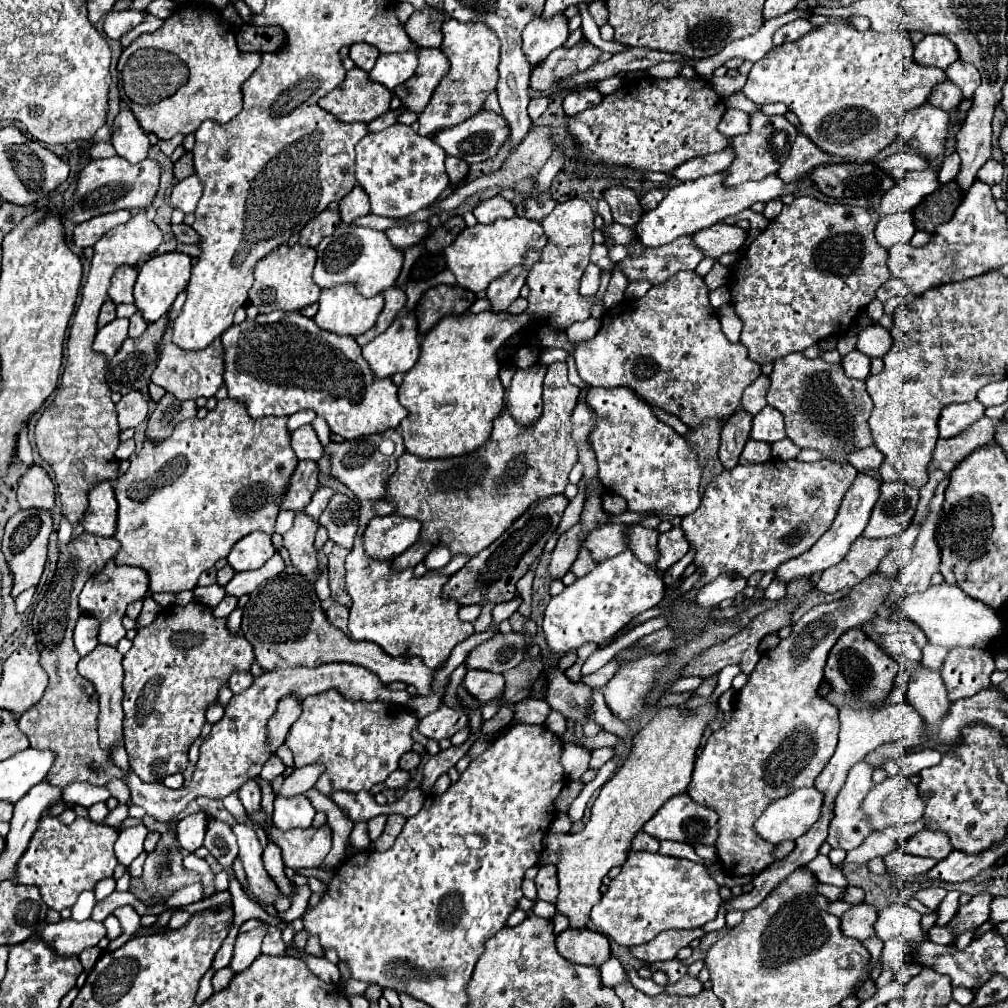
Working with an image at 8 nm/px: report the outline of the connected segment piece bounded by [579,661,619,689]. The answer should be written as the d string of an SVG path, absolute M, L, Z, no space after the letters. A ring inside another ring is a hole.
M609 661L609 663L607 663L605 667L601 667L599 671L591 673L591 675L581 675L579 683L589 685L591 689L601 689L601 687L611 679L611 675L615 673L615 667L619 667L619 665L615 665L615 661Z

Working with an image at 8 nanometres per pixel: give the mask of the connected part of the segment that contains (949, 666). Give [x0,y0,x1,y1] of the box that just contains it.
[941,649,993,703]

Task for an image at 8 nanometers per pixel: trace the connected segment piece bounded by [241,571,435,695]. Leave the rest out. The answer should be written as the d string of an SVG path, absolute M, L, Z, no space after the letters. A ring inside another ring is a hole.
M279 573L277 577L261 583L249 595L245 605L241 631L245 639L253 645L255 661L263 671L277 671L287 667L317 667L323 663L355 663L371 673L375 673L383 685L393 681L403 681L417 687L419 695L429 693L435 669L421 663L419 657L389 657L379 649L379 645L369 641L353 641L343 631L333 627L315 595L313 585L299 573Z

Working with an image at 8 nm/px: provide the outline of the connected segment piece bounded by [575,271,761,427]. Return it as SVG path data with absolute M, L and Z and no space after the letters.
M681 271L677 275L673 275L669 281L665 281L663 285L653 285L649 289L649 293L641 299L635 299L635 301L621 301L619 305L607 309L601 317L601 329L597 331L597 335L589 341L583 341L577 345L575 349L575 361L577 361L577 371L581 375L581 379L591 387L629 387L633 389L645 403L649 405L655 405L659 409L663 409L665 413L671 413L671 415L677 415L683 419L685 425L689 427L699 427L703 425L705 421L709 419L723 419L727 415L733 415L737 411L737 407L741 405L741 395L745 391L747 385L751 385L759 375L761 375L761 367L753 361L749 361L747 357L747 349L741 347L741 343L731 343L723 331L721 331L721 325L719 325L719 319L717 319L717 311L711 307L709 303L709 289L703 281L703 277L699 277L695 271Z

